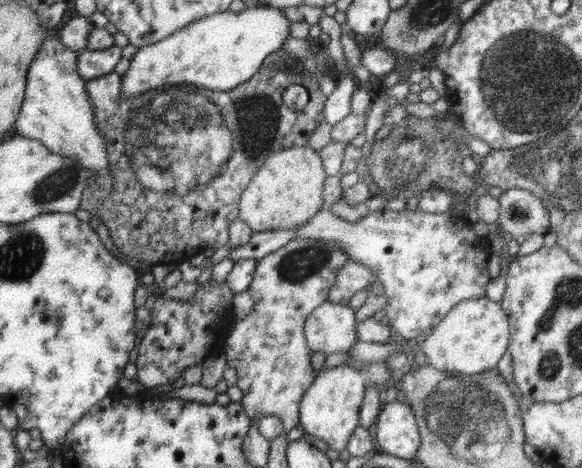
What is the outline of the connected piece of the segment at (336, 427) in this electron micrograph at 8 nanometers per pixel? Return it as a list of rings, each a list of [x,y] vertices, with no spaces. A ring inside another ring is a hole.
[[[342,364],[317,371],[310,388],[303,394],[299,408],[299,424],[307,434],[323,440],[330,449],[347,449],[348,440],[359,425],[360,409],[367,389],[366,373],[360,368]]]

